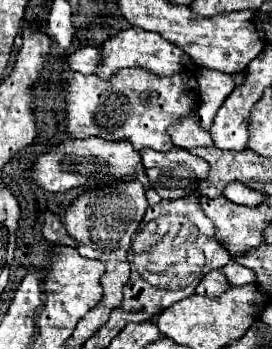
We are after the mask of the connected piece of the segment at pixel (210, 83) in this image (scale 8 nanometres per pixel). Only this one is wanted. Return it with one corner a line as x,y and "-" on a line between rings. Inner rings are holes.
199,68
197,82
199,82
199,92
201,92
201,108
197,112
199,114
197,122
202,128
209,130
213,116
217,114
217,108
233,92
235,80
233,76
223,74
223,72

